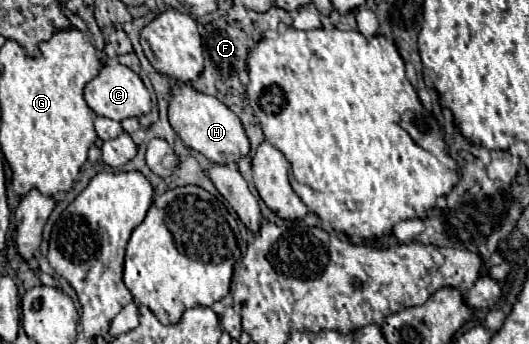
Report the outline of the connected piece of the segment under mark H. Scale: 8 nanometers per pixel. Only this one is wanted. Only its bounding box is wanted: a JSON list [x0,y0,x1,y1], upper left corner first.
[169,82,249,164]

